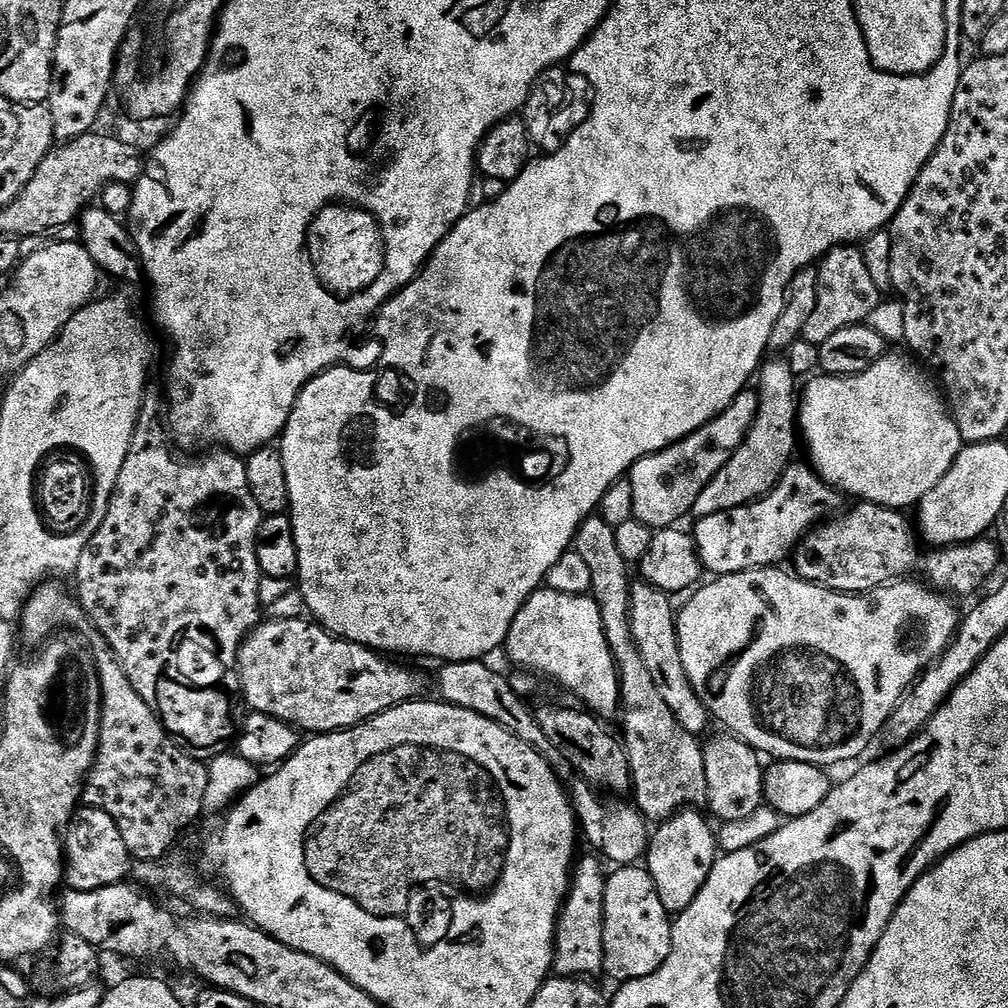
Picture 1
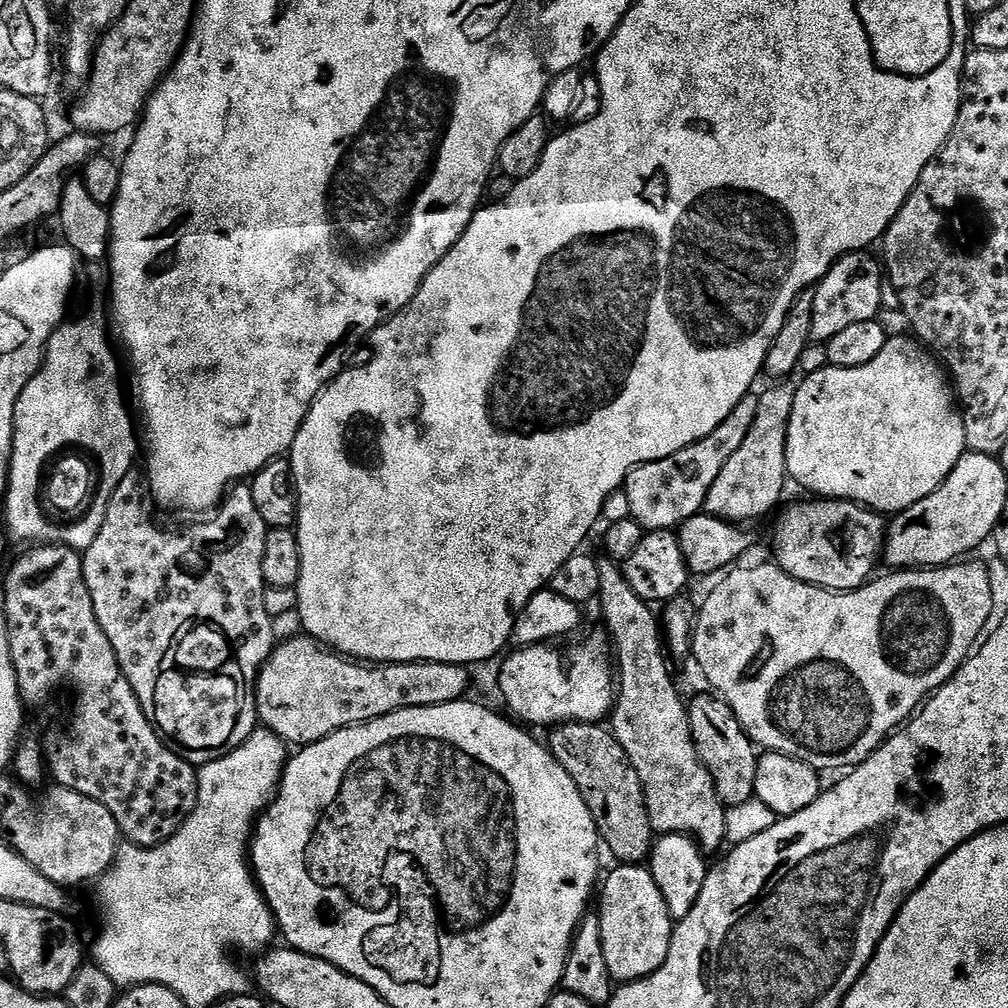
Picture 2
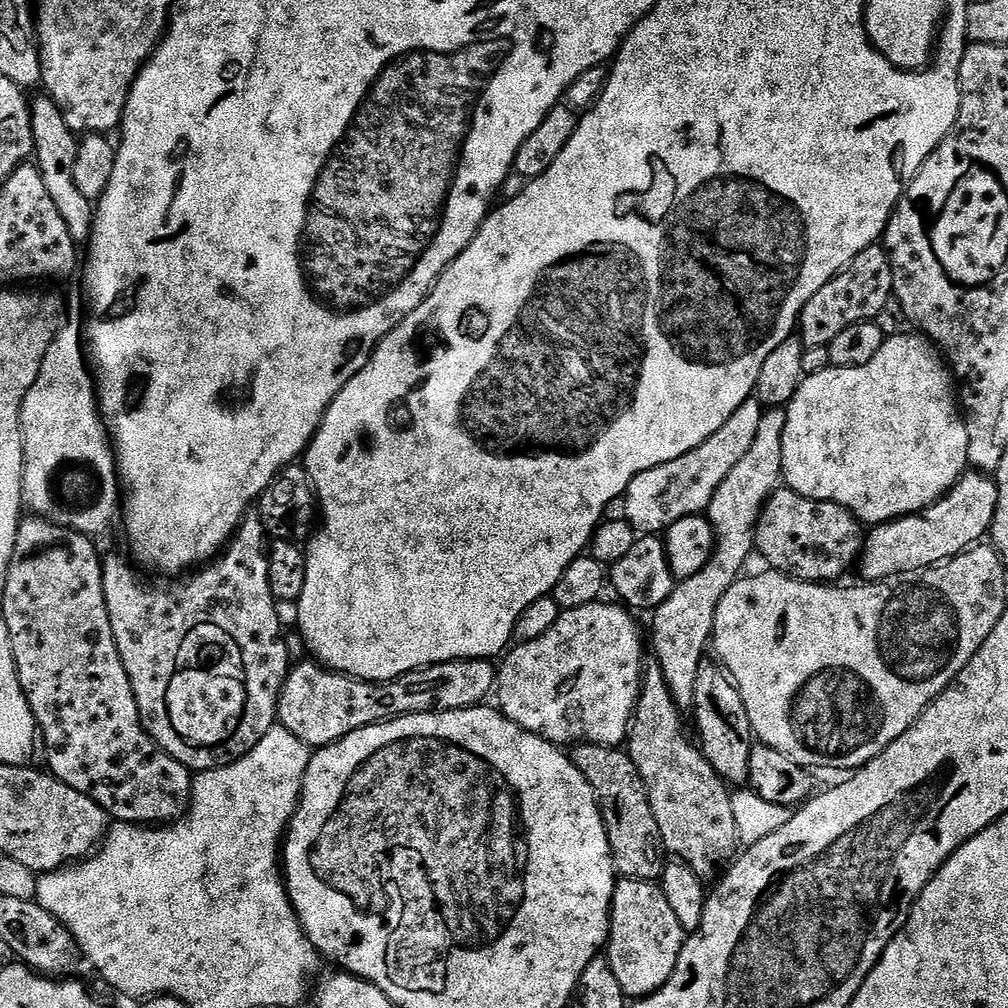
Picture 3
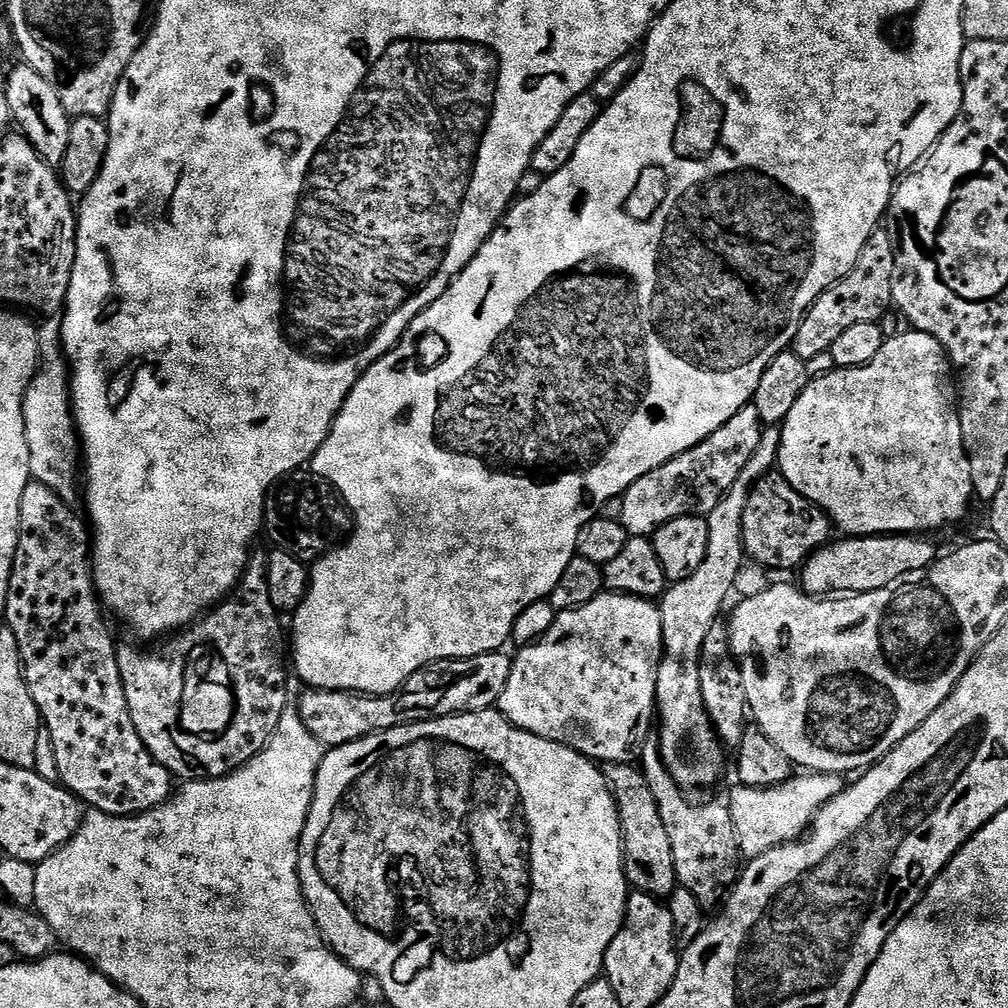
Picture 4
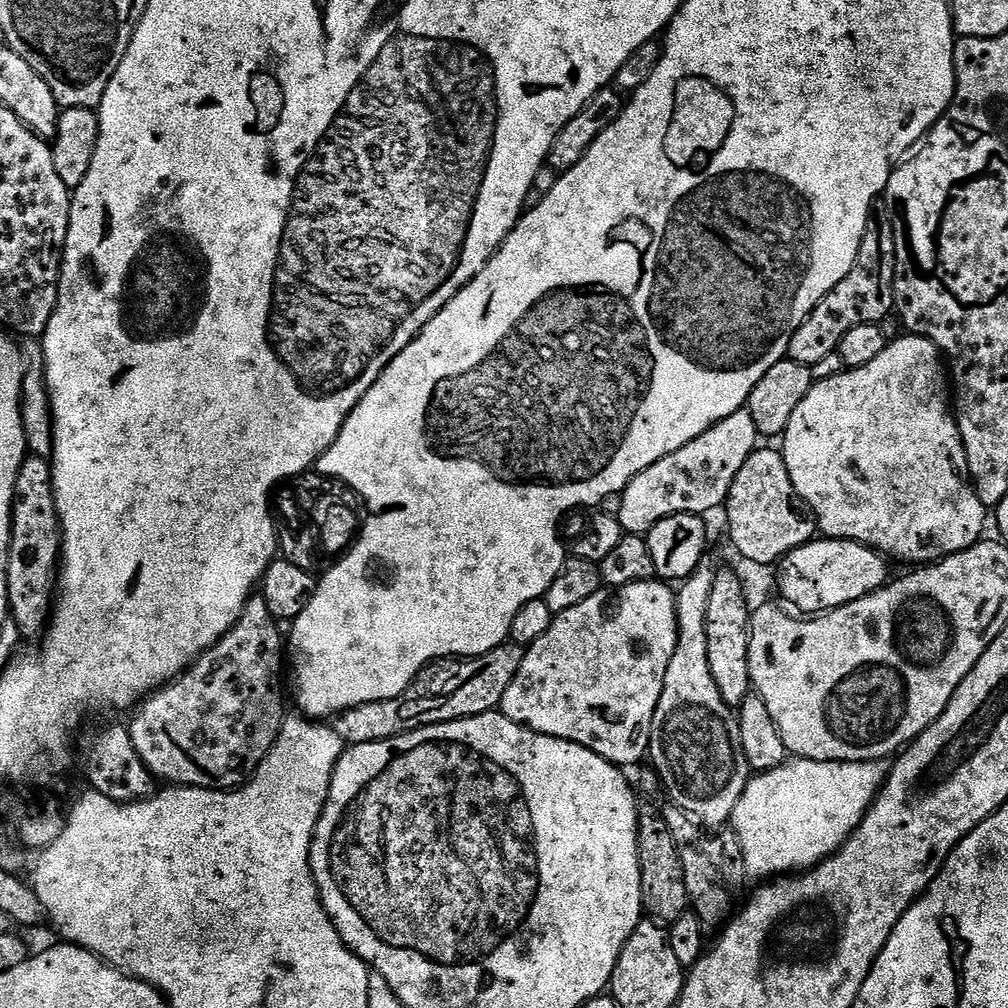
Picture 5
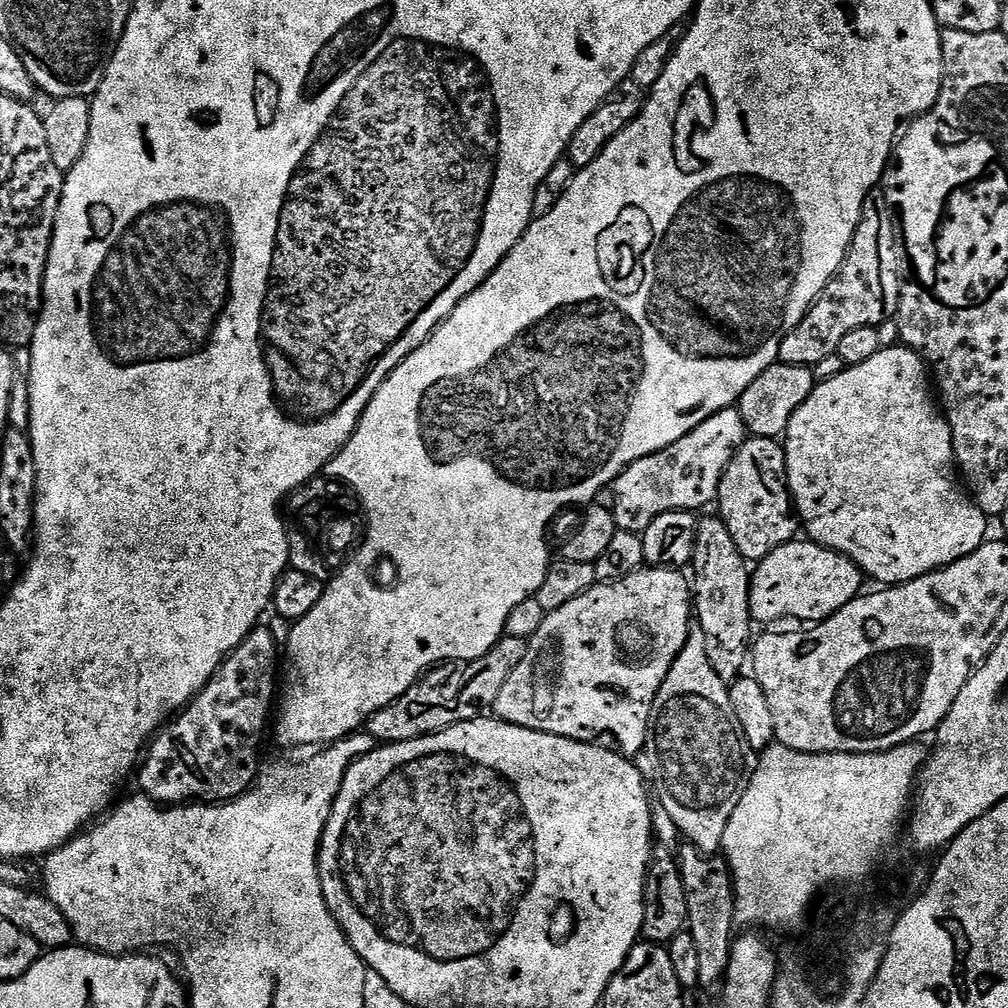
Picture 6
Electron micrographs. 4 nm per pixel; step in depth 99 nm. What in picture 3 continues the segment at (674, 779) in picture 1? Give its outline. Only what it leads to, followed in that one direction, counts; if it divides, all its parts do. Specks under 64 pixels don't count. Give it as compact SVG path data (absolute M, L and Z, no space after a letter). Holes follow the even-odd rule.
M649 663L640 682L640 697L628 729L626 751L634 766L638 766L642 782L646 782L650 810L654 810L665 853L690 866L700 880L716 882L738 855L732 792L699 747L688 741L680 716L682 709L674 702L660 665Z

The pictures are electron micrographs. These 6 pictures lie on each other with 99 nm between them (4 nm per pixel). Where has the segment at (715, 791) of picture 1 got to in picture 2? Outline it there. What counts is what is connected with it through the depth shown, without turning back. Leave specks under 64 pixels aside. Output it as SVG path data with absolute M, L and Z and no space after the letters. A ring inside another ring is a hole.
M696 696L688 704L690 730L694 734L694 746L706 766L710 770L710 778L716 787L718 798L724 803L725 809L742 806L742 802L753 799L754 778L756 777L757 745L745 732L734 710L719 696Z

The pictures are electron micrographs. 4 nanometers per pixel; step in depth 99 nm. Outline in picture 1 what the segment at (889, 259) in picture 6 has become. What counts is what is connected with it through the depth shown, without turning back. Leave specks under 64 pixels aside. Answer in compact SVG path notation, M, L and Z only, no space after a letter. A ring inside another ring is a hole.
M859 247L831 248L819 261L818 267L818 303L814 305L814 314L806 318L802 339L820 345L826 342L826 338L838 334L838 330L868 324L876 314L876 307L882 303L882 293L874 286L873 277Z

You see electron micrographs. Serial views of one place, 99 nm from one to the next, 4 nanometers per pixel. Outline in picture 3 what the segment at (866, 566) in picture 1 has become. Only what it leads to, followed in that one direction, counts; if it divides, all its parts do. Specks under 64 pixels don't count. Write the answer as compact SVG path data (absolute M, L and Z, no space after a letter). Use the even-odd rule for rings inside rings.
M781 486L773 492L766 503L762 514L758 518L756 527L755 551L765 560L769 569L783 572L795 580L809 582L836 582L839 576L857 567L861 552L864 551L866 539L865 529L850 510L838 506L834 502L822 502L814 498L806 498L794 489Z

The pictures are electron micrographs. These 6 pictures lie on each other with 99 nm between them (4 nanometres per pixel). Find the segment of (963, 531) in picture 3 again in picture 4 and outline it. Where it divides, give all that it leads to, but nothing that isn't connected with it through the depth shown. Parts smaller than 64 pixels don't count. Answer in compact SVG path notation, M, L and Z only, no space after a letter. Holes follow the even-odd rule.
M924 534L906 536L854 536L817 548L802 565L802 587L810 596L873 592L899 585L911 572L923 573L938 559L938 551Z

